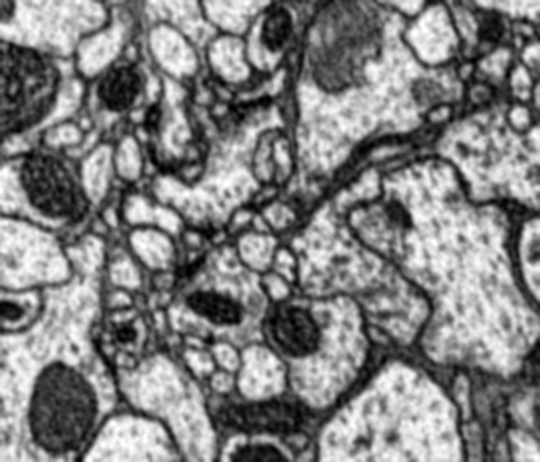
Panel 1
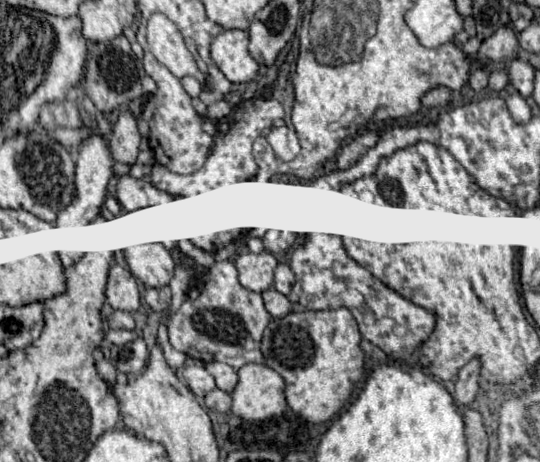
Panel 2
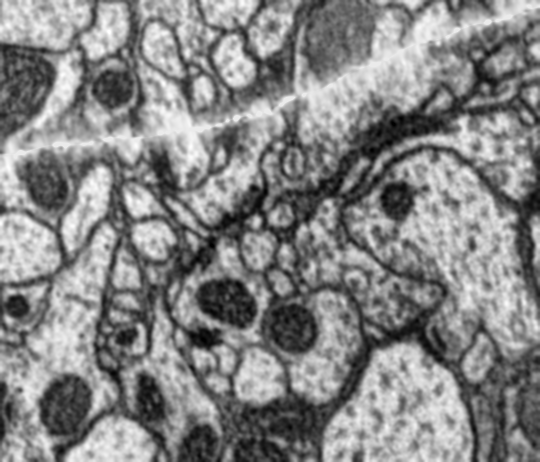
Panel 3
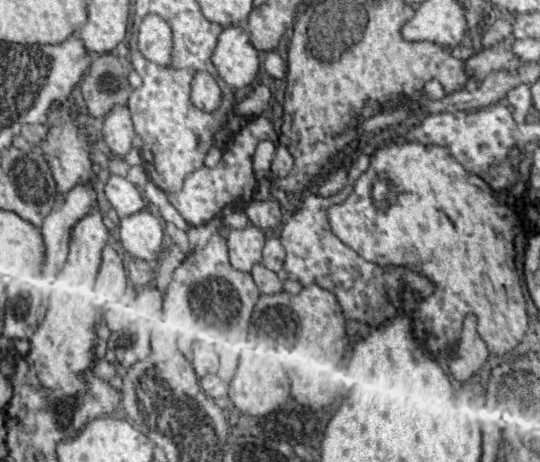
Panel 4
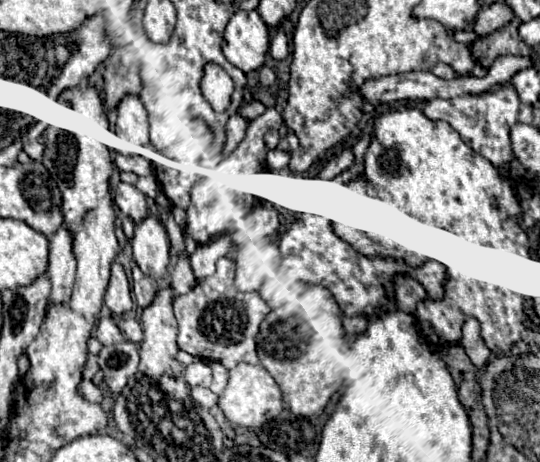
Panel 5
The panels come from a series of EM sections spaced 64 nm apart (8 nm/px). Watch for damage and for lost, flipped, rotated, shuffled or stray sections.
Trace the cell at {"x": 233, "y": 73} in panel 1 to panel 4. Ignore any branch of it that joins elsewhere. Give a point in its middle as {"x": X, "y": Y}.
{"x": 236, "y": 60}

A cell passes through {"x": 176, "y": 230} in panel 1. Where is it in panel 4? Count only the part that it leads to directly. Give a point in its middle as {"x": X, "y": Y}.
{"x": 125, "y": 197}

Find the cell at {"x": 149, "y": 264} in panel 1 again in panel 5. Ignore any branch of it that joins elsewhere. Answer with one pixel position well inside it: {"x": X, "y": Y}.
{"x": 151, "y": 250}

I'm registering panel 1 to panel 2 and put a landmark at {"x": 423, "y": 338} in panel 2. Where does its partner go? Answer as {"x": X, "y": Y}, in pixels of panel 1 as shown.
{"x": 422, "y": 320}

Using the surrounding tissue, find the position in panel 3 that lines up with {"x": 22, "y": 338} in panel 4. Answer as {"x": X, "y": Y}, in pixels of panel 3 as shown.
{"x": 20, "y": 335}

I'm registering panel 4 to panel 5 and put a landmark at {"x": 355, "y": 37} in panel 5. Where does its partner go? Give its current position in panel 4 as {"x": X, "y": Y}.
{"x": 349, "y": 51}

